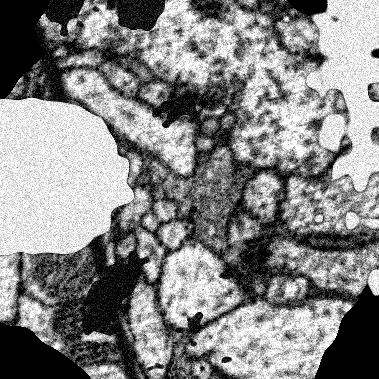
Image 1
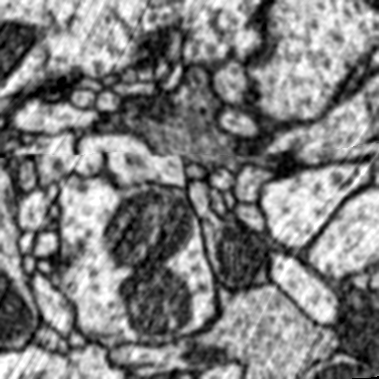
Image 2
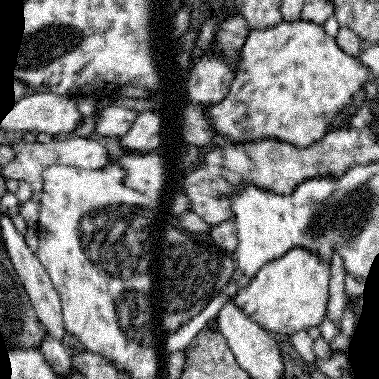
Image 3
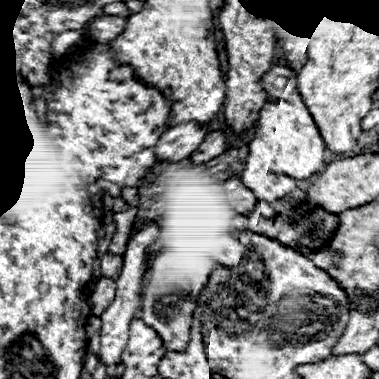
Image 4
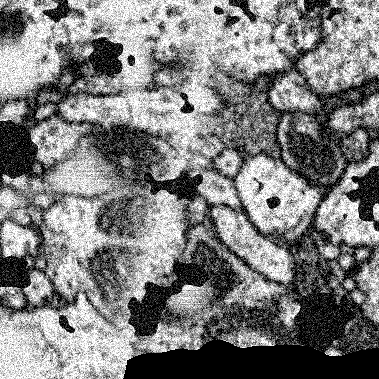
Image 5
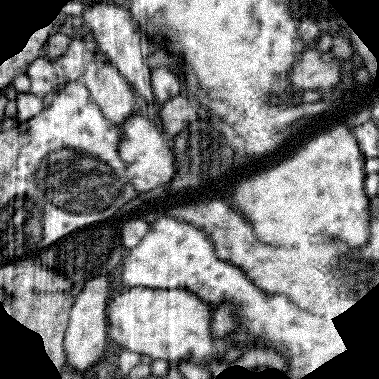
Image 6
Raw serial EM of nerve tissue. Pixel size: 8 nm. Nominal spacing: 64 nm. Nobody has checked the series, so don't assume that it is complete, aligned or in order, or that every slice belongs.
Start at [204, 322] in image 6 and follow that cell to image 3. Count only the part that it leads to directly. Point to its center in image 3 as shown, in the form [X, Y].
[280, 296]

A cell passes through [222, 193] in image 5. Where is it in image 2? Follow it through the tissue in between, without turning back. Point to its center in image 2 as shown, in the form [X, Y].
[250, 213]

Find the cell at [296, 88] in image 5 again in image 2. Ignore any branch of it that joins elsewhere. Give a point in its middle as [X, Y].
[230, 80]

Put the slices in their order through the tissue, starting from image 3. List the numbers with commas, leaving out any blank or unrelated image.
3, 6, 2, 4, 1, 5

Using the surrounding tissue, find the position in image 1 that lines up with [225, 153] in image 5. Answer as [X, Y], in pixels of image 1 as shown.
[172, 222]

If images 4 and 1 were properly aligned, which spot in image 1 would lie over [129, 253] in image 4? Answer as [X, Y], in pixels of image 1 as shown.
[154, 124]

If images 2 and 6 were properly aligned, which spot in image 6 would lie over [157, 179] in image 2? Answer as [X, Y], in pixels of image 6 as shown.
[129, 172]

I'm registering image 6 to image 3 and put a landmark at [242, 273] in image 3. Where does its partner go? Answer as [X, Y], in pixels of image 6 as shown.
[122, 277]

